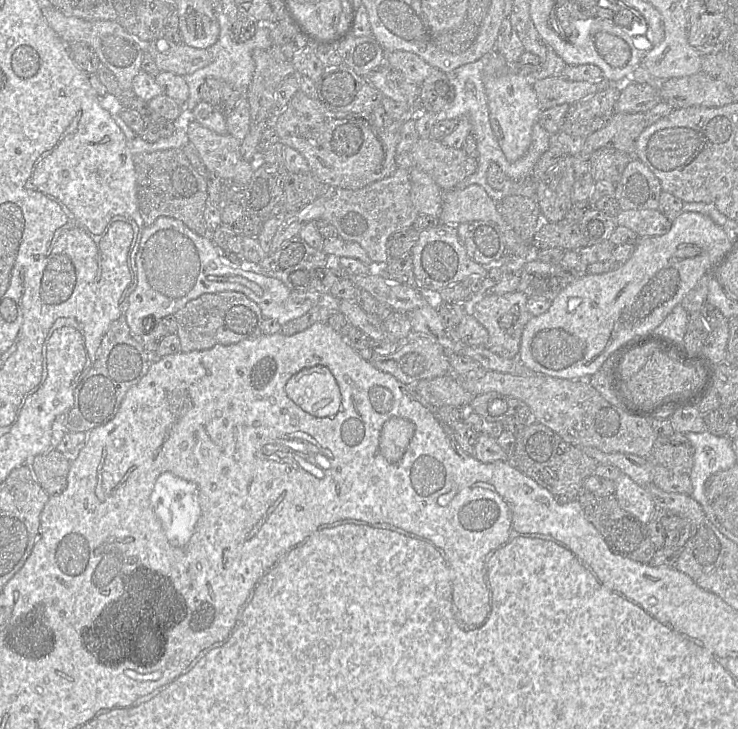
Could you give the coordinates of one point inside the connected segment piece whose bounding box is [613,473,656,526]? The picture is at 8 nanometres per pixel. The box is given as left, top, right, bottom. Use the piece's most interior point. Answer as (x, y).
(632, 498)

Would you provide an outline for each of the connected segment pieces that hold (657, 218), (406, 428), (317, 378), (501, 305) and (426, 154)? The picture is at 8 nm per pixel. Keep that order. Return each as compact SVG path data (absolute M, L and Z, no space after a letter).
M621 210L617 223L635 232L639 238L661 236L669 232L672 221L657 210Z
M392 417L383 425L379 450L388 463L399 462L414 435L415 426L407 419Z
M325 366L299 371L288 380L285 392L297 406L314 417L332 417L341 408L338 384Z
M519 292L501 295L486 294L474 300L470 306L472 316L487 330L487 348L507 358L517 358L523 329L532 315L527 310L528 297Z
M431 137L419 139L412 148L413 167L428 174L434 182L443 190L449 191L471 176L478 168L478 161L469 157L463 149L455 149L444 145L441 141Z

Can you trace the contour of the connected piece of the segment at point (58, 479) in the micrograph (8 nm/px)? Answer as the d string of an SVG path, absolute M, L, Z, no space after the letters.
M56 448L35 456L29 461L28 466L49 496L59 495L65 490L70 461Z

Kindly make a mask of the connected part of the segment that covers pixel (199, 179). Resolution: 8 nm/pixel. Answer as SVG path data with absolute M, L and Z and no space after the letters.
M169 148L133 155L136 171L138 206L144 225L150 226L160 216L182 221L192 231L208 236L204 210L208 201L205 178L196 171L183 149Z

